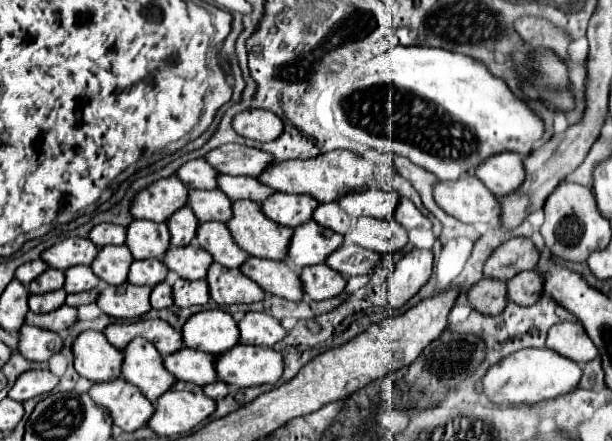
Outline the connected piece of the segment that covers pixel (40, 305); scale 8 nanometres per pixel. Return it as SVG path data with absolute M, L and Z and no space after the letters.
M64 289L58 291L50 291L50 293L42 293L42 295L30 295L28 297L28 305L32 313L50 313L54 309L58 309L60 305L64 305Z

